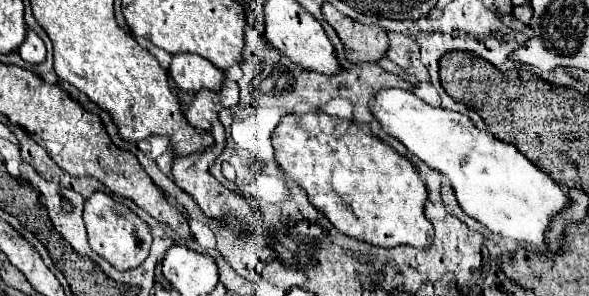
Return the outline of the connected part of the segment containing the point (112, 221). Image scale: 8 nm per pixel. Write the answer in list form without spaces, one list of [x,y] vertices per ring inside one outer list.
[[[95,192],[91,198],[85,200],[83,222],[85,222],[89,246],[101,258],[105,258],[113,268],[131,270],[149,256],[151,238],[145,238],[145,222],[141,218],[137,218],[127,206],[119,204],[105,192]]]

